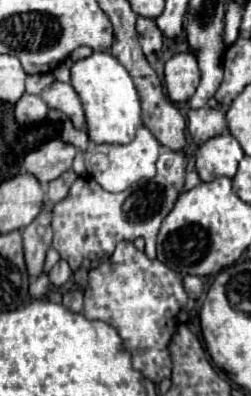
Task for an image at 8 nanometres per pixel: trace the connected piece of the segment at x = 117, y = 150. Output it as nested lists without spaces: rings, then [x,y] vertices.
[[[144,126],[138,128],[136,138],[130,144],[94,144],[84,152],[84,162],[86,170],[94,180],[108,192],[122,192],[130,184],[142,180],[142,178],[152,178],[156,174],[156,160],[158,160],[160,144],[152,136],[152,132]]]

